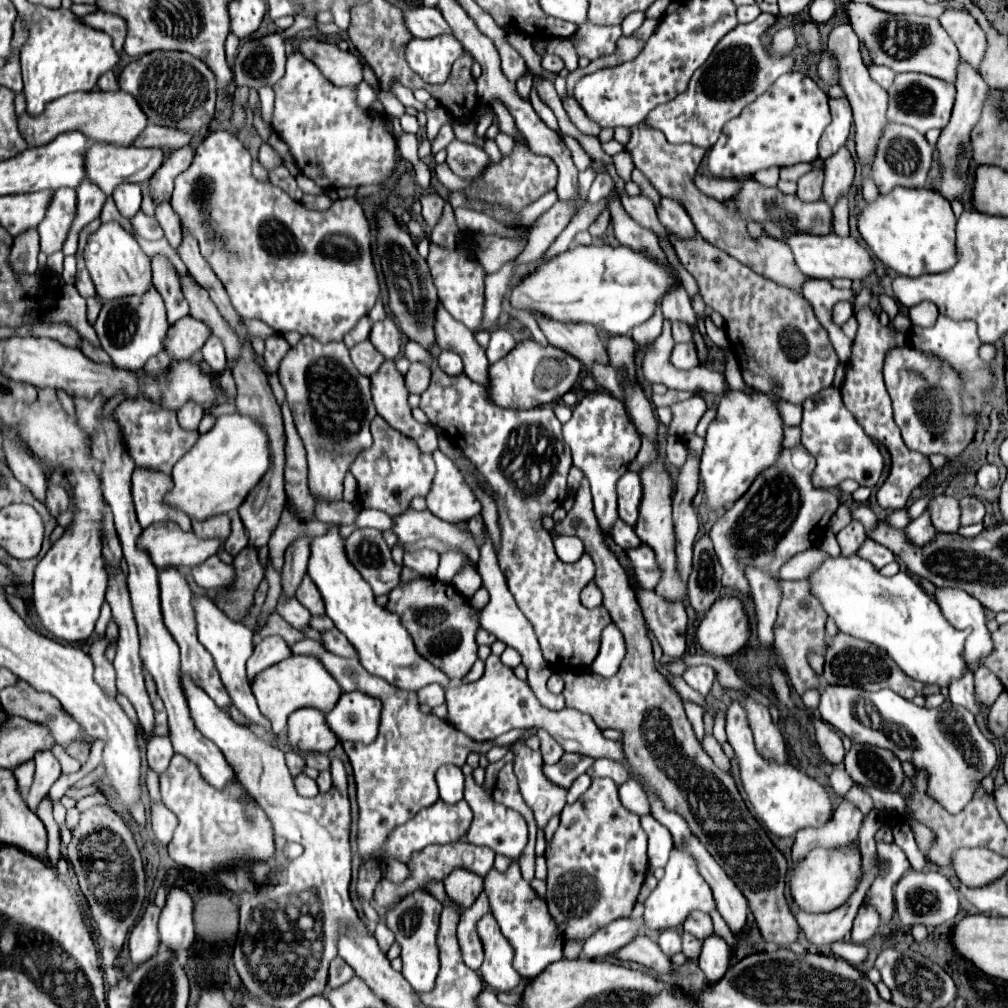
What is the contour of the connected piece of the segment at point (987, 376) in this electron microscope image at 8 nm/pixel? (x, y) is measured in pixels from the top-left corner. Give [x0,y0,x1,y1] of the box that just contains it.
[908,316,992,410]

